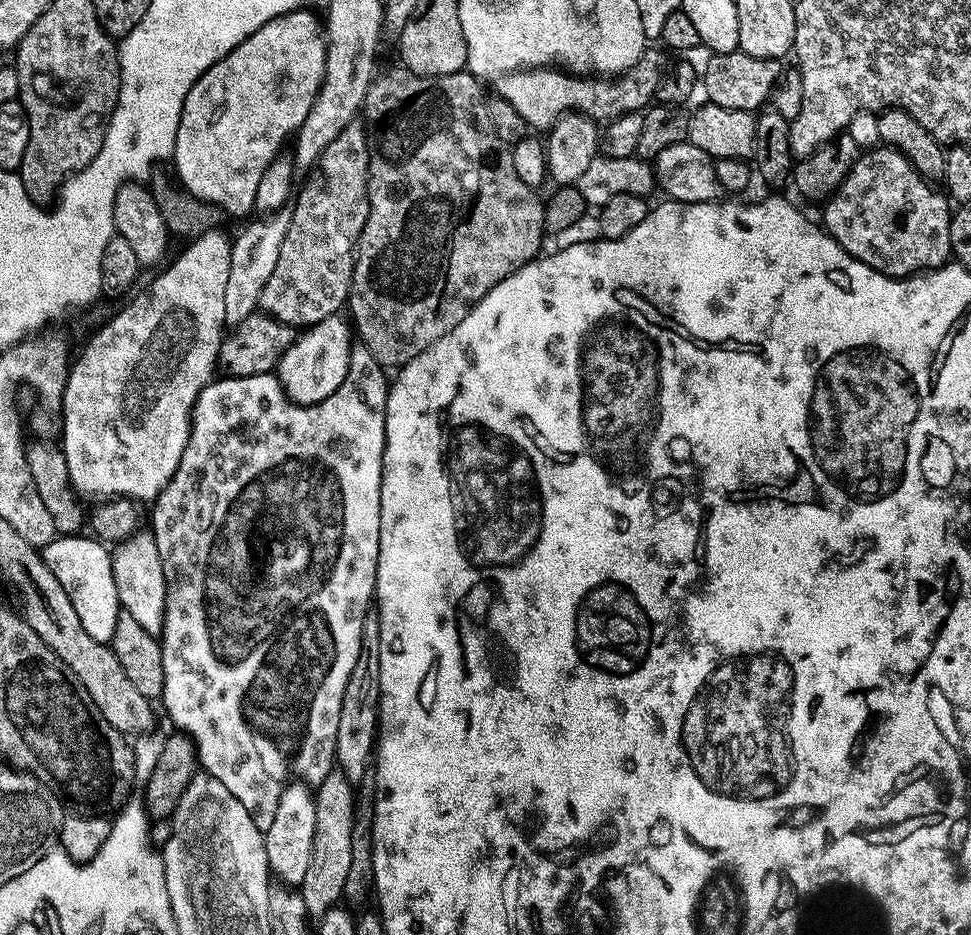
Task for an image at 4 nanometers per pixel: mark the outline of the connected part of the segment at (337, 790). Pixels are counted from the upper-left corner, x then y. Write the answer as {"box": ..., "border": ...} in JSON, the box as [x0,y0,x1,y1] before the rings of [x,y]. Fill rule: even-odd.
{"box":[298,770,355,918],"border":[[[333,770],[318,785],[314,795],[316,798],[314,846],[306,878],[302,878],[302,882],[298,885],[298,895],[306,906],[308,916],[319,918],[326,910],[337,907],[342,898],[346,874],[349,873],[351,824],[354,822],[355,810],[354,785],[339,770]]]}

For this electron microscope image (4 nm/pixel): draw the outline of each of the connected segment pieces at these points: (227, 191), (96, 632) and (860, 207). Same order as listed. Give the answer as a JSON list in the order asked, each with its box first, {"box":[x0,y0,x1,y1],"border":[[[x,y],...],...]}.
[{"box":[171,10,326,205],"border":[[[297,10],[266,22],[238,47],[230,50],[210,70],[194,82],[182,106],[176,145],[171,163],[176,163],[174,176],[184,191],[205,205],[249,203],[262,178],[263,171],[282,152],[284,143],[300,131],[310,114],[326,70],[326,28],[312,10]]]},{"box":[42,534,122,644],"border":[[[88,534],[57,535],[55,539],[43,545],[42,555],[54,578],[62,582],[62,590],[66,590],[66,594],[69,595],[74,611],[78,614],[78,622],[82,622],[86,634],[90,634],[94,642],[111,644],[122,605],[114,582],[112,552],[109,545]]]},{"box":[822,146,952,276],"border":[[[887,146],[869,148],[861,151],[857,155],[856,161],[852,164],[852,169],[846,174],[846,178],[840,183],[840,187],[827,197],[826,203],[822,208],[822,227],[828,235],[834,237],[840,243],[842,250],[846,250],[866,266],[870,266],[874,270],[878,270],[887,276],[914,276],[918,272],[927,272],[929,268],[941,268],[944,264],[949,263],[950,257],[952,256],[952,247],[950,246],[950,222],[952,221],[950,215],[950,200],[943,191],[939,190],[939,192],[935,192],[931,187],[935,188],[897,148]]]}]

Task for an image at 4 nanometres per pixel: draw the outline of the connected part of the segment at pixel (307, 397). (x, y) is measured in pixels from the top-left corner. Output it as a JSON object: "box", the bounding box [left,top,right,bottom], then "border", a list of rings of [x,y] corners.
{"box":[276,316,354,406],"border":[[[326,316],[320,322],[318,320],[308,329],[301,331],[280,357],[276,374],[287,396],[295,404],[309,406],[328,399],[346,377],[354,338],[349,321],[341,316]]]}

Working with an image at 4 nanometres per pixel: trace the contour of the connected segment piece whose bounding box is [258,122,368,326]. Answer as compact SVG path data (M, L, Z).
M363 123L348 124L322 150L307 176L308 181L299 185L290 208L280 264L274 266L274 272L262 286L258 305L259 311L291 326L313 323L312 315L320 308L320 292L332 291L342 302L348 300L356 242L368 217L368 135Z

